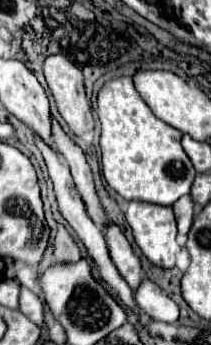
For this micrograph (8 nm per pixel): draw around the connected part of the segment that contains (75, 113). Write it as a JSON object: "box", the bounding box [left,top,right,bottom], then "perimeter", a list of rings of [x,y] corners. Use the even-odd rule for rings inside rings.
{"box":[44,55,94,135],"perimeter":[[[50,55],[44,61],[46,83],[54,95],[56,107],[74,135],[94,129],[92,107],[84,89],[82,71],[62,55]]]}

